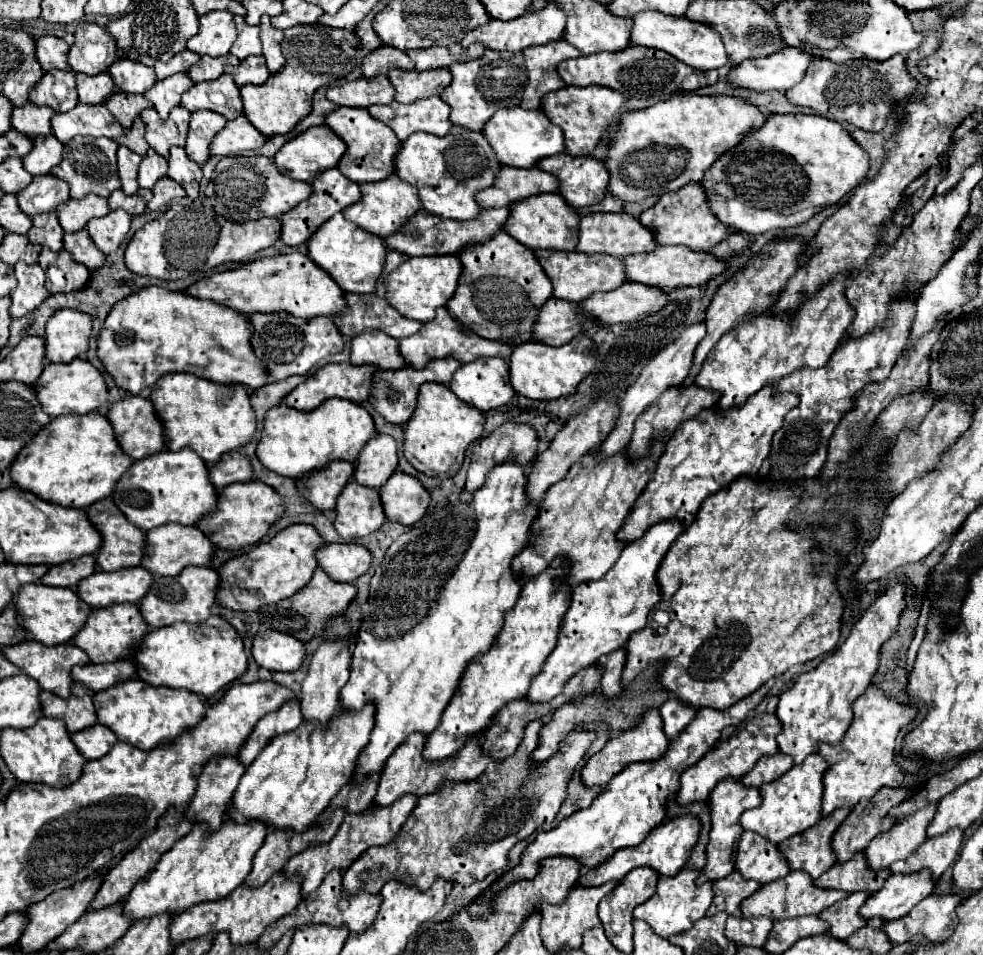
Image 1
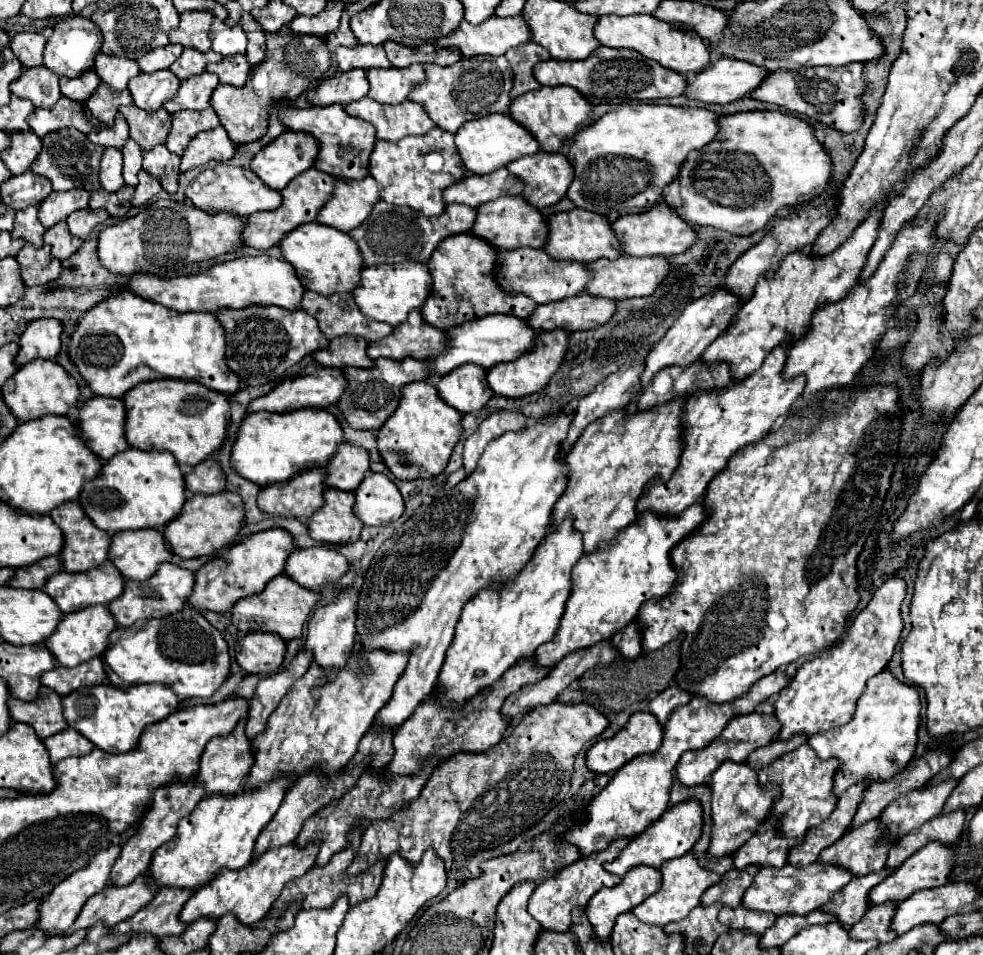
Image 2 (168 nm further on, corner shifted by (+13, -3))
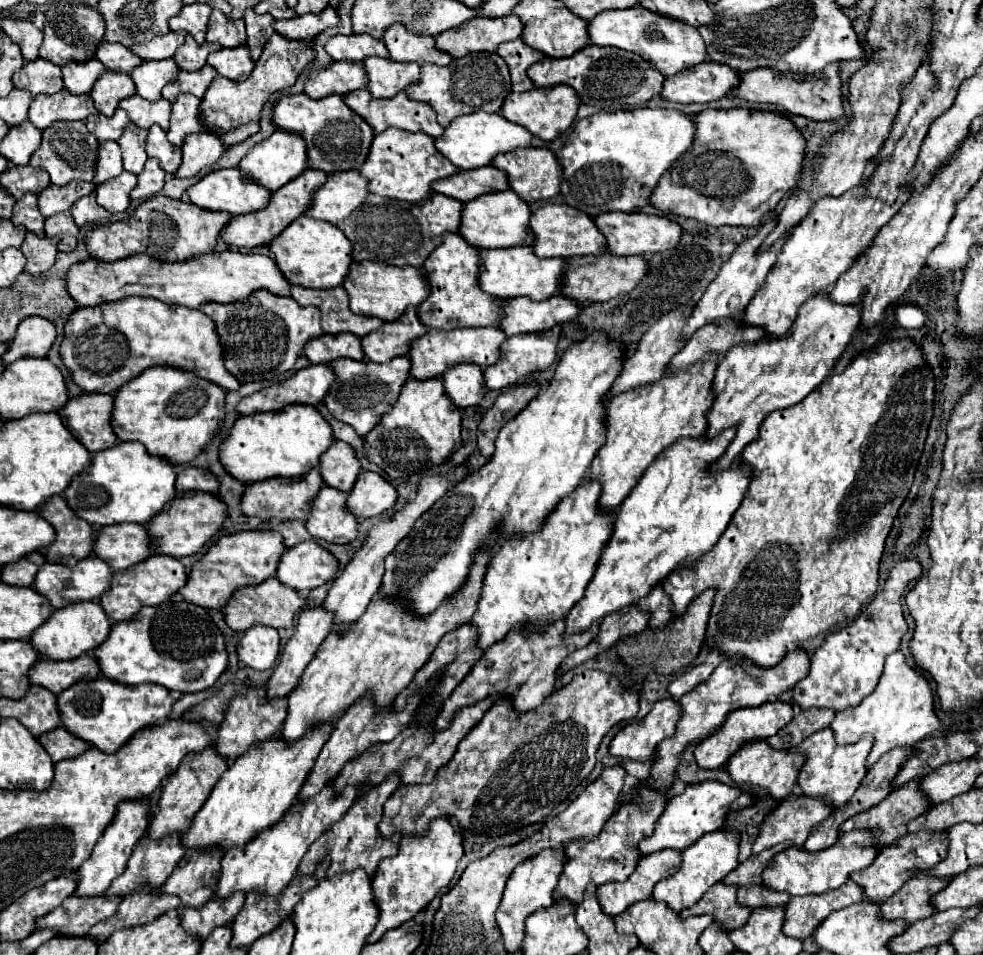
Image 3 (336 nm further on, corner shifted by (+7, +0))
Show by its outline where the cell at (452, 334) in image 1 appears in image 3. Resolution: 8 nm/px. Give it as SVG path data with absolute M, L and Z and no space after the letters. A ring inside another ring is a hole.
M407 307L407 311L391 323L385 323L379 331L365 335L361 339L365 357L373 363L387 363L393 357L407 355L411 349L411 341L419 339L427 333L427 327L419 321L417 309Z

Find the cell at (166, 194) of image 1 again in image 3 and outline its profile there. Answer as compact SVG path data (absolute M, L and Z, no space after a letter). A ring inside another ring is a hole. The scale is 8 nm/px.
M147 159L143 173L139 175L137 187L131 191L131 199L147 199L161 191L163 187L165 171L159 167L157 159Z

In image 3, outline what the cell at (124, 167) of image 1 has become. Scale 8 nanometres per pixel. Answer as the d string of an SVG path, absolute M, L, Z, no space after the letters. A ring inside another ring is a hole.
M105 141L99 145L99 159L95 167L95 179L93 183L105 183L117 175L123 173L123 161L121 161L121 147L115 141Z

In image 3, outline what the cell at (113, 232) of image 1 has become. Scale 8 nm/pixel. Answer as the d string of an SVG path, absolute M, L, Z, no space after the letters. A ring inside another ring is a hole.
M95 193L85 195L83 199L75 201L73 207L71 207L71 213L73 213L73 219L75 219L77 227L83 227L87 223L97 223L97 221L103 221L103 219L111 217L111 213L95 201Z

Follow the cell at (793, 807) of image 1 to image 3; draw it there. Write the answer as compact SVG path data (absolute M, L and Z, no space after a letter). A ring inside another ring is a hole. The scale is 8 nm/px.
M829 727L811 735L811 739L807 739L807 751L803 751L805 763L803 763L799 777L797 777L797 783L803 791L803 795L823 799L825 803L831 805L831 809L845 805L853 797L855 789L859 787L863 775L867 773L865 761L867 761L869 749L871 749L871 737L869 735L865 735L859 743L847 745L847 747L839 747L835 743Z

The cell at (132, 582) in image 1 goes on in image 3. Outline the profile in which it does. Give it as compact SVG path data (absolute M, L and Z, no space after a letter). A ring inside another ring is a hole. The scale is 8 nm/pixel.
M91 555L83 561L79 561L75 567L45 563L35 577L35 589L39 593L47 595L47 599L51 601L51 605L55 609L61 609L61 607L77 603L77 601L99 601L99 597L103 593L107 593L107 589L111 589L111 579L113 579L113 569L103 559Z

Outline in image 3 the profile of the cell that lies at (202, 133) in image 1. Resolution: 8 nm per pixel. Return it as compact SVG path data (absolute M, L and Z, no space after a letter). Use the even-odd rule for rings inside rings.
M179 95L179 99L173 103L173 113L171 113L171 127L167 131L167 139L173 145L183 145L183 139L189 133L197 131L207 131L203 121L201 121L201 111L199 111L199 99L195 95Z

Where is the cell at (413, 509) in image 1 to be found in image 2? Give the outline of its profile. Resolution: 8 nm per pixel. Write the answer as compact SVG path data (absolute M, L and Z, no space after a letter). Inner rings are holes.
M367 474L355 490L353 512L367 526L395 522L405 510L397 486L385 474Z

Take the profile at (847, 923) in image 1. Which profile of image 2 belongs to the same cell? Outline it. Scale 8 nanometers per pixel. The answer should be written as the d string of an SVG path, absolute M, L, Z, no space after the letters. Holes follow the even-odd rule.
M885 868L877 874L865 874L861 878L853 878L825 906L821 906L821 910L837 914L837 922L851 928L869 910L869 906L871 906L871 902L869 902L871 888L877 886L879 882L883 882L885 876L889 876L889 874L891 874L891 870Z

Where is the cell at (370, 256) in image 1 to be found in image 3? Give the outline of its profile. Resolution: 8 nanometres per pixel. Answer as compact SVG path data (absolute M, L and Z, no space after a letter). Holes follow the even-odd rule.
M307 215L295 219L277 239L271 241L269 247L275 255L275 263L289 279L289 283L309 289L341 287L353 263L353 247L351 241L345 239L343 231L327 221L309 219Z

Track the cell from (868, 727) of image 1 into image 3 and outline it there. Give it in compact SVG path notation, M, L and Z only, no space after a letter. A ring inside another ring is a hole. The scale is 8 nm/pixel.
M895 651L887 657L885 671L875 691L867 699L863 699L859 707L837 713L829 727L833 729L837 745L857 743L865 733L873 735L873 747L867 757L867 767L873 767L873 763L883 753L895 747L911 747L917 741L923 741L929 733L933 733L939 727L939 719L933 711L933 693L929 683L923 675L919 675L905 663L901 651Z

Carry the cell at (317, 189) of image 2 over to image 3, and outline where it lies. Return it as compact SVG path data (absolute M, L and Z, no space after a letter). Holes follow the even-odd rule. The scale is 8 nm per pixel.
M307 169L303 175L299 175L297 179L293 179L291 183L283 185L281 189L277 189L275 193L271 193L271 201L265 209L255 211L255 213L247 213L247 215L237 215L233 217L227 227L223 229L221 239L227 245L235 245L235 247L259 247L259 245L269 245L271 239L275 239L289 223L293 223L297 217L301 217L313 203L315 193L319 191L319 187L323 187L323 183L327 181L327 173L319 171L319 169Z

